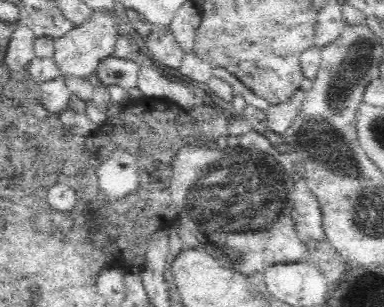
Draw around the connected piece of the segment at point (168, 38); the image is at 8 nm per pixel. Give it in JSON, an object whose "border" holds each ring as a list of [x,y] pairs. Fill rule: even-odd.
{"border":[[[153,25],[152,32],[145,38],[150,56],[156,60],[156,66],[180,68],[184,50],[178,44],[169,25]]]}

